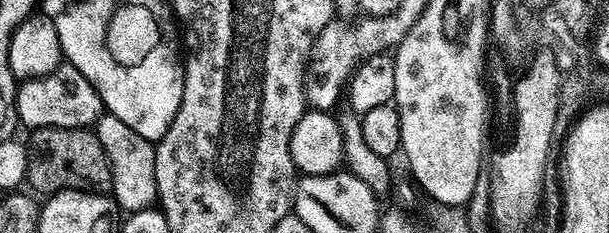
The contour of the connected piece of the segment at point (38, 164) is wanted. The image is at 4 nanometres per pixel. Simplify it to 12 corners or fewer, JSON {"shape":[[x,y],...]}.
{"shape":[[35,128],[25,183],[35,193],[113,189],[97,131]]}

